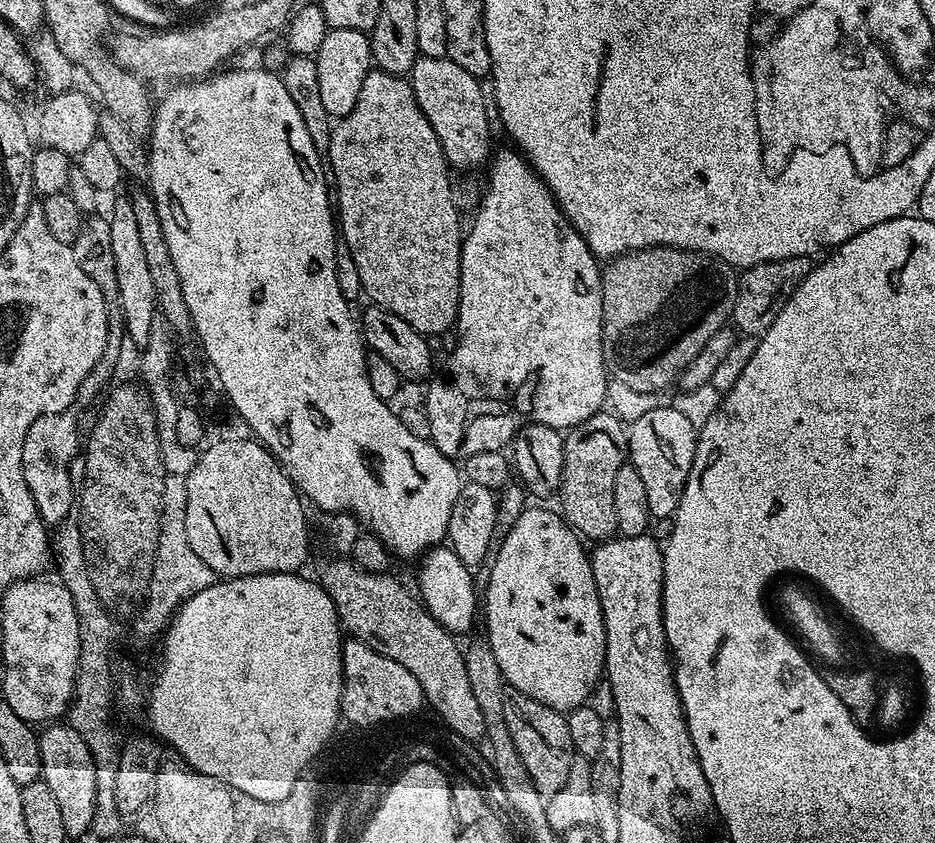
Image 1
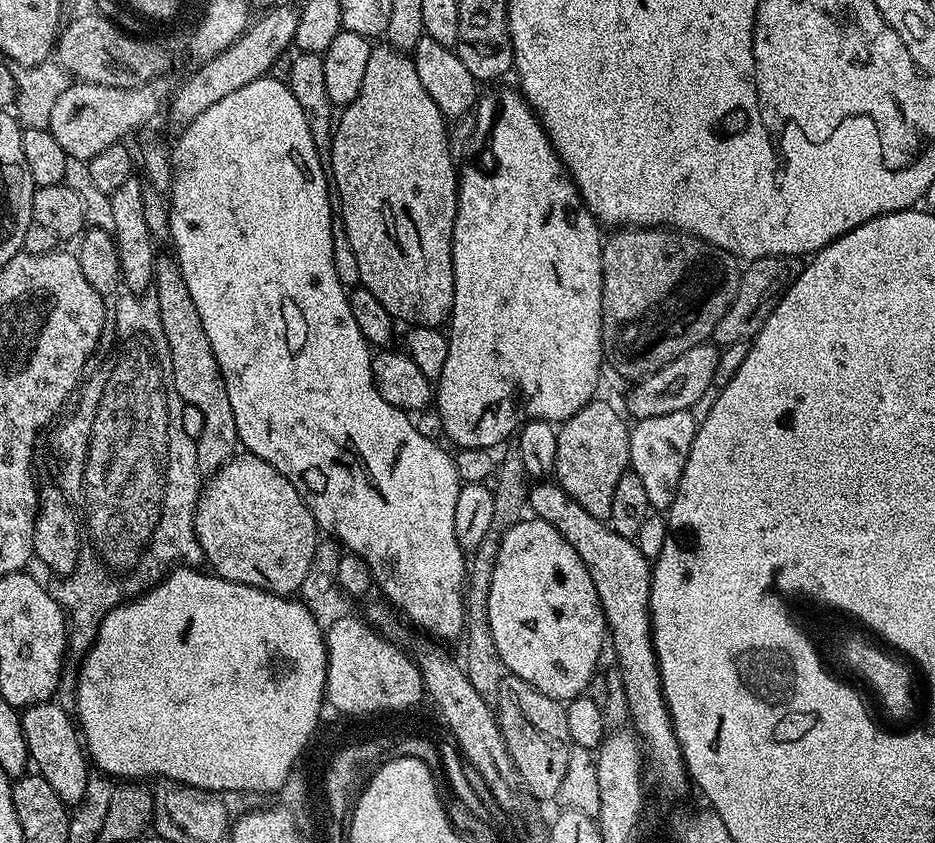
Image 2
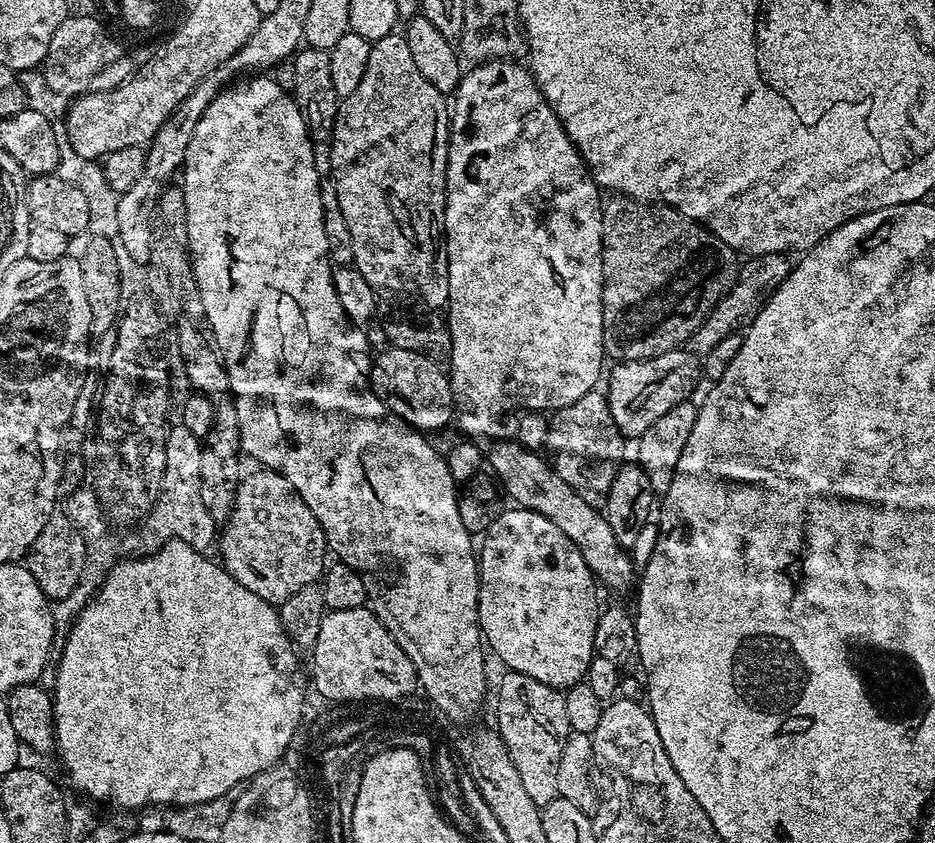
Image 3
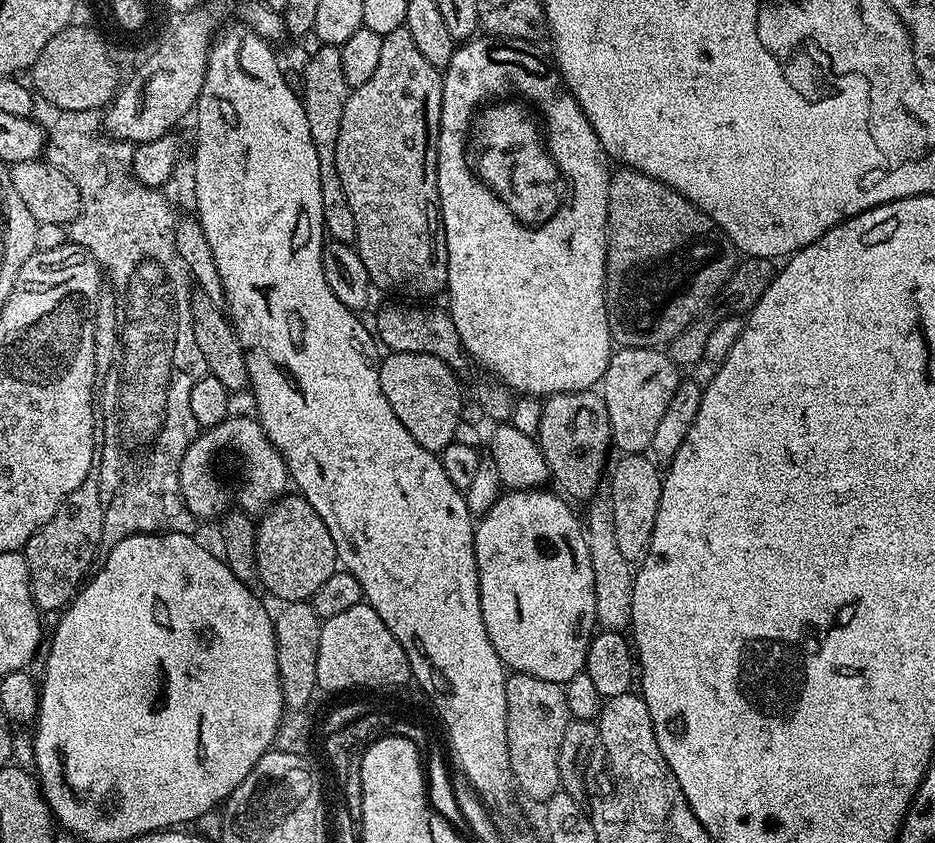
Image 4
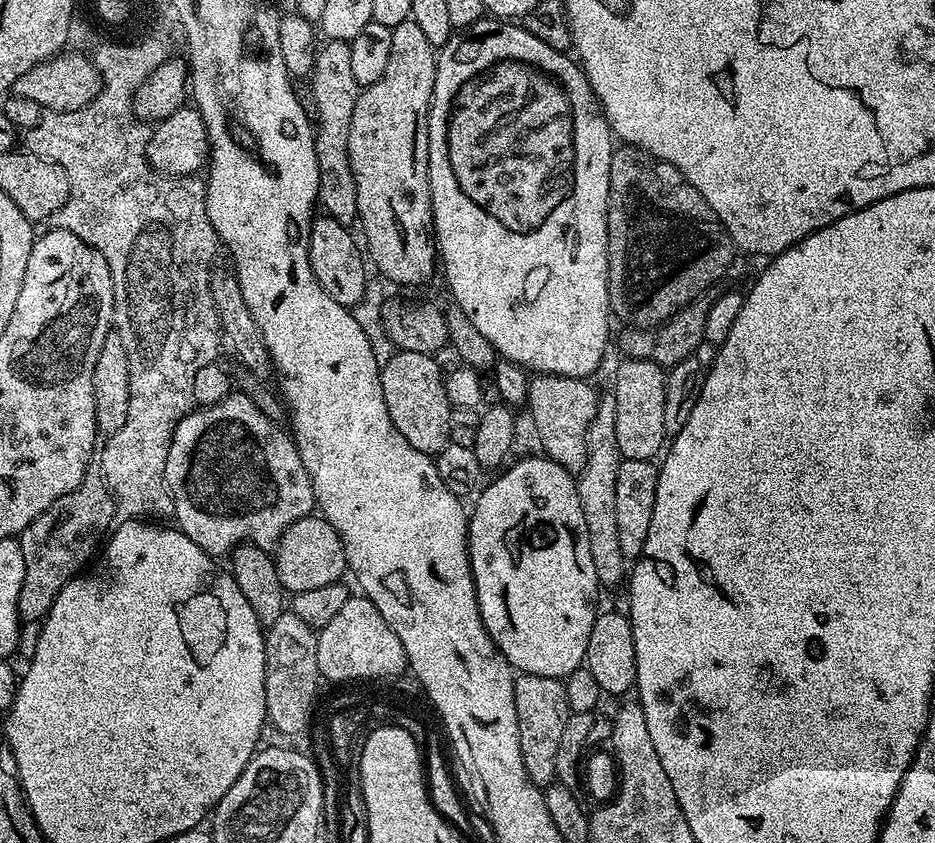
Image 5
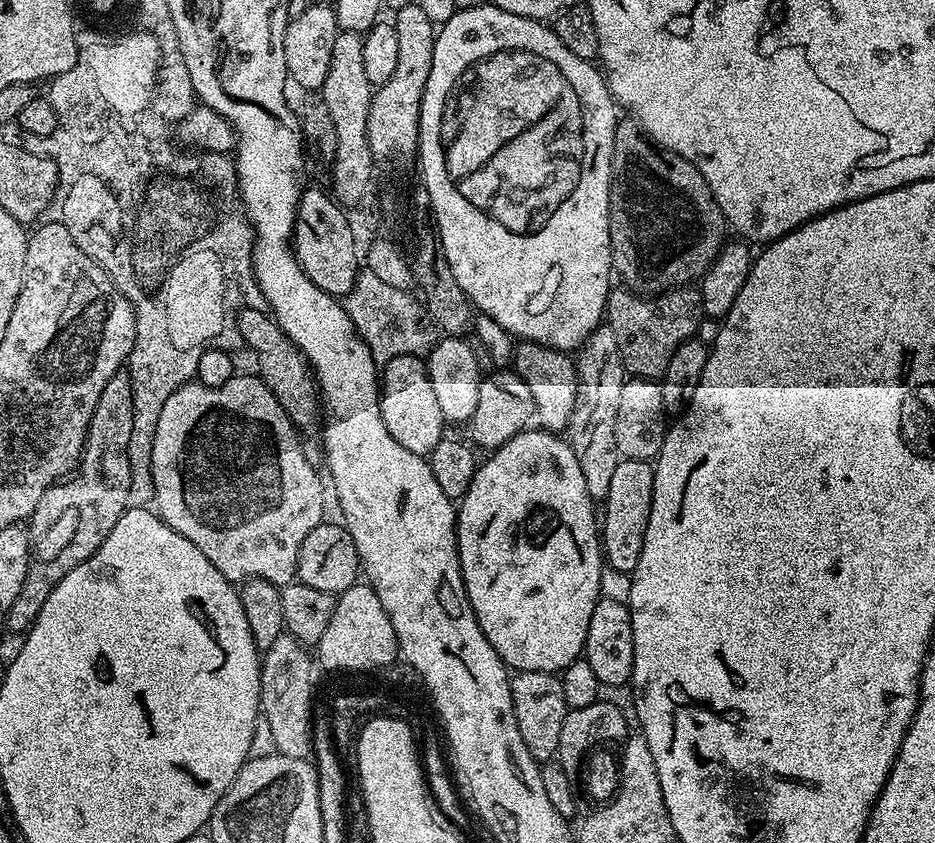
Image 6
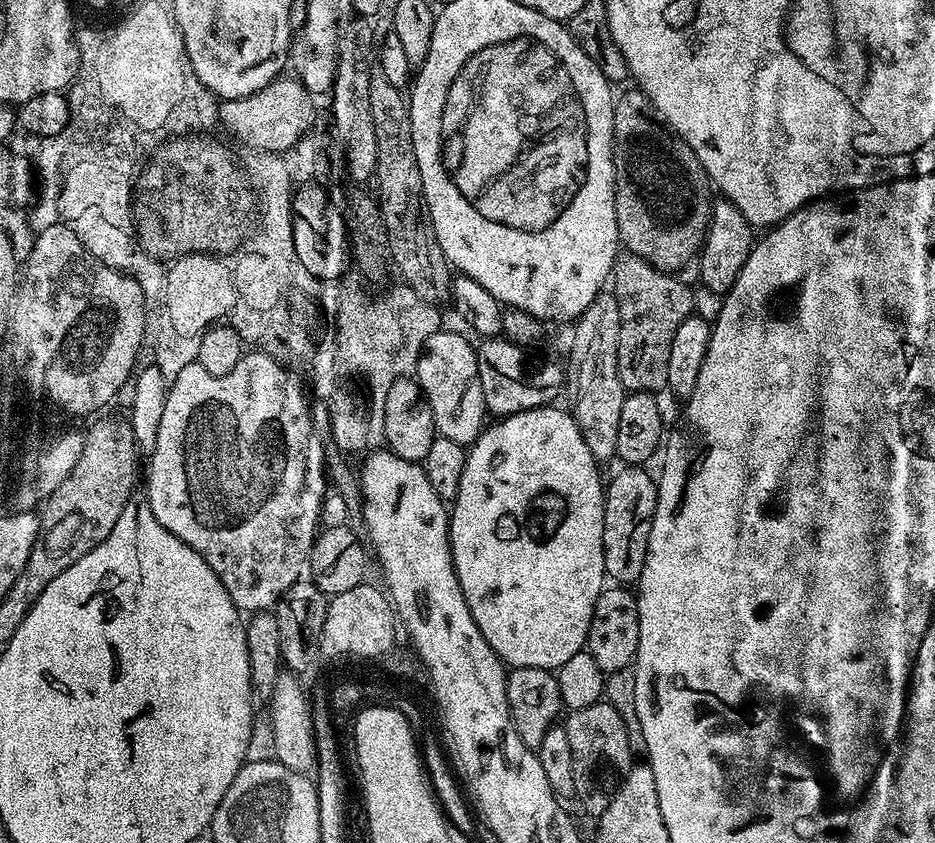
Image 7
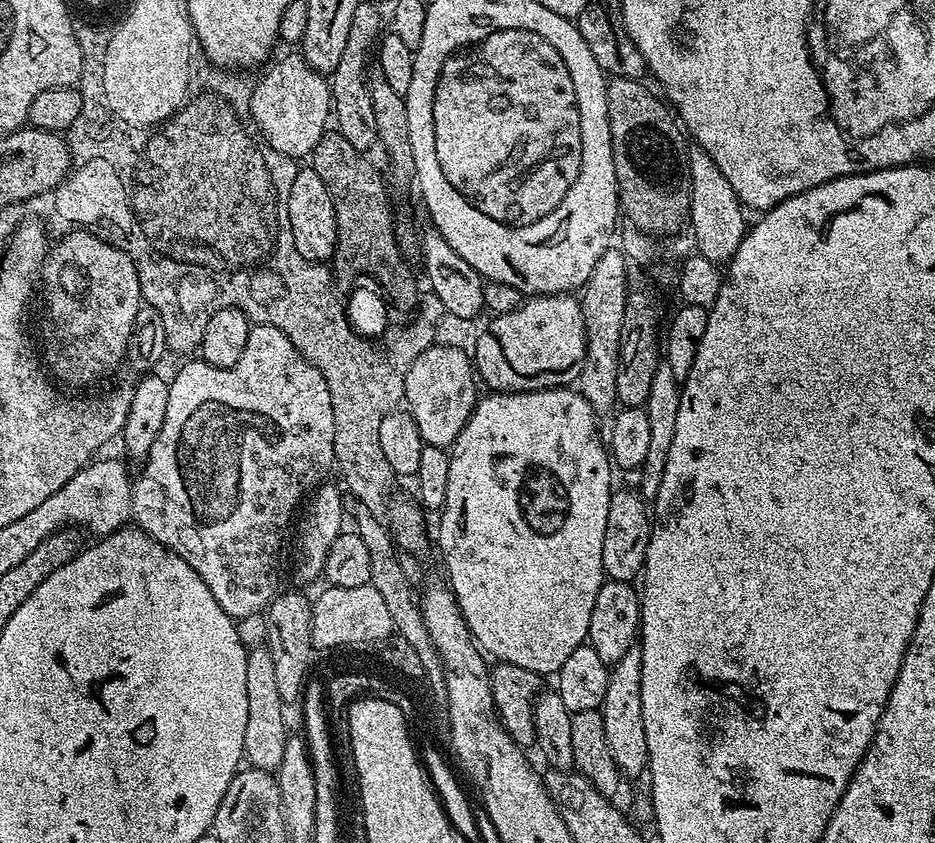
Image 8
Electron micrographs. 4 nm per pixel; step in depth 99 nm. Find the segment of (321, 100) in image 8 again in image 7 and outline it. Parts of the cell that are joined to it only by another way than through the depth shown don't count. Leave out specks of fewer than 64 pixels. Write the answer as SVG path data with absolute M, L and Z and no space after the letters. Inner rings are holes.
M278 78L270 82L262 90L240 100L220 100L218 104L218 120L232 136L241 140L243 147L258 152L275 152L288 154L288 151L309 135L312 124L311 92L300 85L295 78Z

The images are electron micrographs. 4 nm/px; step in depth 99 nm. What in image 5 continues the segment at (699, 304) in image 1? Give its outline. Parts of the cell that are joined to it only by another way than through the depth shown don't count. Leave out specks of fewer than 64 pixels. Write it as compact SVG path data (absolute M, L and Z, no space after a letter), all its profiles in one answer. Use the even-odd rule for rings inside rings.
M621 143L619 147L613 151L612 157L610 158L610 190L608 191L608 306L613 317L616 316L620 320L625 320L625 325L631 326L633 328L656 328L659 324L665 324L672 315L678 310L685 308L689 302L692 300L697 300L699 296L705 295L709 290L708 287L711 286L715 280L720 280L728 272L728 267L732 264L732 252L734 253L734 245L732 242L732 237L728 235L728 232L724 229L724 224L716 216L714 210L710 210L710 206L706 202L706 198L702 198L702 194L698 194L698 190L684 177L681 172L677 170L672 164L667 164L665 160L659 160L651 156L646 150L641 148L636 148L633 144Z

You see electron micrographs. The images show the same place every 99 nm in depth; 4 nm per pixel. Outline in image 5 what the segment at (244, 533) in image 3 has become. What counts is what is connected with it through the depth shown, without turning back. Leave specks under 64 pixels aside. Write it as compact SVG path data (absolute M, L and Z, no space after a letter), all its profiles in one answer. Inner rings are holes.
M319 514L298 518L285 530L280 543L274 549L278 578L285 593L314 590L317 586L341 583L345 575L344 547L330 522Z

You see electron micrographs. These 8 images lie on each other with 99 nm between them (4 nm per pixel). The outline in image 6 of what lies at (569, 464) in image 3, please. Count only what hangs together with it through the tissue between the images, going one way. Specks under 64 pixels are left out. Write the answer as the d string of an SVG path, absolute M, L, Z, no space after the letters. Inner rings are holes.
M520 342L514 348L514 371L526 386L530 386L530 395L536 407L535 423L545 432L563 433L572 420L578 394L575 359L567 352Z

